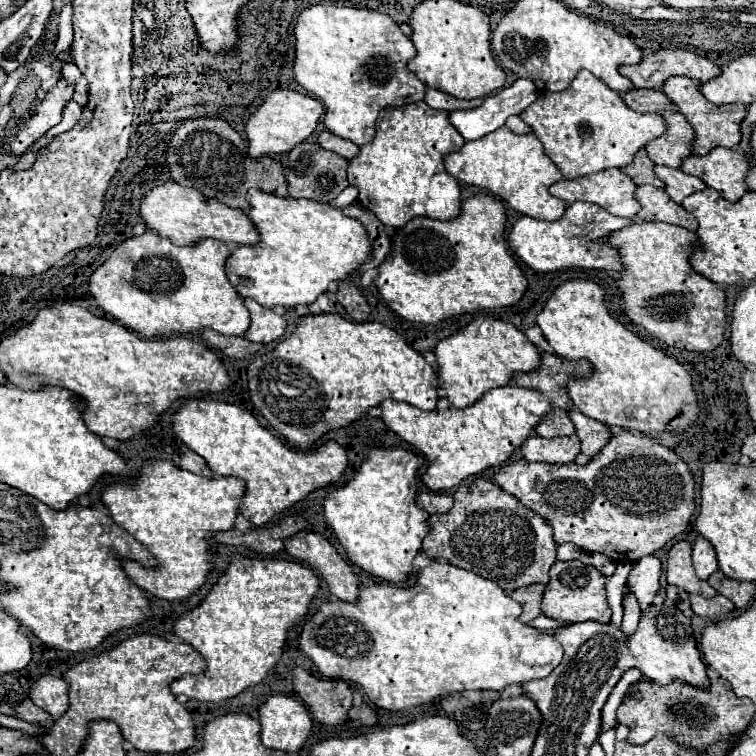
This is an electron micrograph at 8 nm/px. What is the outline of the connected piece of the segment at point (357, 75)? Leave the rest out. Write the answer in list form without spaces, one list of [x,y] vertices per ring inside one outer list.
[[[312,5],[300,13],[294,35],[296,35],[296,61],[294,61],[296,81],[308,93],[312,93],[324,103],[326,107],[324,125],[334,135],[348,139],[356,143],[358,147],[374,139],[376,119],[382,109],[402,107],[402,105],[410,105],[410,103],[424,99],[426,87],[406,67],[406,63],[412,57],[416,57],[416,47],[392,21],[392,17],[384,13],[370,11],[370,9],[354,9],[354,7]]]

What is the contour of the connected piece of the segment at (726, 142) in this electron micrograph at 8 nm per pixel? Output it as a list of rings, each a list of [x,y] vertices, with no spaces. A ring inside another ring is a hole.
[[[670,77],[662,91],[678,105],[680,113],[690,121],[690,125],[696,129],[696,141],[692,145],[692,153],[696,155],[708,155],[714,147],[736,147],[742,139],[740,135],[740,123],[746,117],[744,105],[714,105],[710,103],[698,89],[698,83],[688,77]]]

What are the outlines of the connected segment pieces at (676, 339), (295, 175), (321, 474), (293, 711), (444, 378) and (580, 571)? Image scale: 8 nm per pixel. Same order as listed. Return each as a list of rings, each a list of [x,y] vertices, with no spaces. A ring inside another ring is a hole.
[[[642,221],[642,223],[632,223],[620,233],[614,233],[612,239],[608,241],[612,241],[612,245],[616,245],[622,255],[624,271],[620,273],[618,287],[622,291],[622,307],[634,323],[642,325],[650,335],[664,341],[666,345],[686,349],[686,351],[710,353],[722,343],[724,329],[728,325],[726,293],[716,283],[704,279],[700,273],[692,269],[690,257],[698,243],[696,233],[680,229],[676,225],[668,225],[668,223]]]
[[[306,141],[304,145],[296,145],[296,149],[288,153],[288,167],[286,167],[288,195],[294,199],[312,199],[330,205],[350,185],[346,179],[346,167],[348,161],[344,157],[322,149],[318,143]]]
[[[192,399],[182,405],[182,409],[174,415],[174,433],[200,457],[206,459],[208,467],[216,475],[230,475],[240,477],[246,481],[246,495],[242,501],[242,515],[252,521],[256,527],[266,525],[274,519],[280,511],[290,509],[294,503],[306,499],[312,491],[324,489],[332,483],[336,483],[342,473],[348,467],[348,457],[344,447],[340,447],[336,441],[328,441],[326,445],[314,449],[314,451],[298,451],[290,449],[282,439],[278,439],[274,433],[270,433],[266,427],[258,423],[258,419],[236,405],[222,403],[222,401],[208,401],[208,399]]]
[[[272,695],[258,709],[262,743],[270,749],[300,751],[312,731],[312,717],[306,707],[288,695]]]
[[[476,319],[456,335],[440,341],[434,353],[440,365],[440,387],[456,409],[474,405],[484,393],[508,385],[516,373],[530,373],[540,367],[538,347],[520,329],[500,319]]]
[[[556,561],[550,569],[550,581],[544,593],[542,613],[564,623],[580,621],[610,623],[612,609],[606,597],[606,577],[602,573],[596,573],[592,565],[584,565],[580,561]]]

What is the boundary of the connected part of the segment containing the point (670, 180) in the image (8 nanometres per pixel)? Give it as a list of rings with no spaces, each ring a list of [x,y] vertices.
[[[654,167],[654,173],[658,179],[662,179],[666,183],[666,191],[670,195],[670,199],[674,203],[682,203],[684,197],[702,191],[706,187],[706,183],[694,175],[686,175],[680,169],[668,169],[668,167]]]

